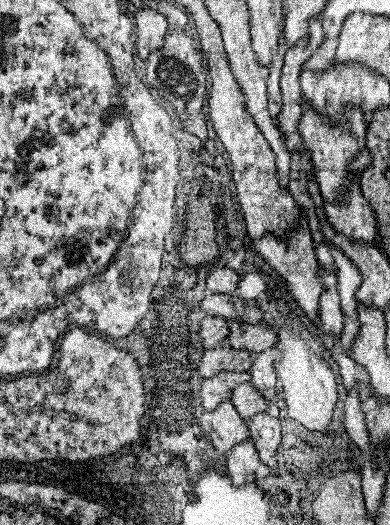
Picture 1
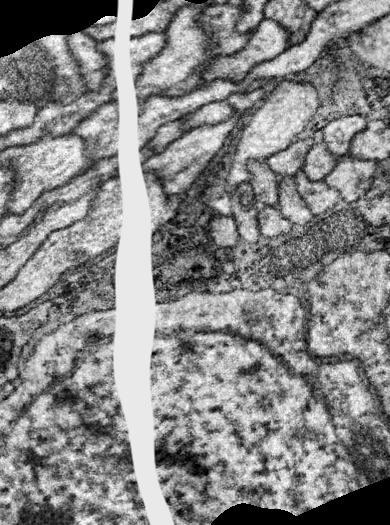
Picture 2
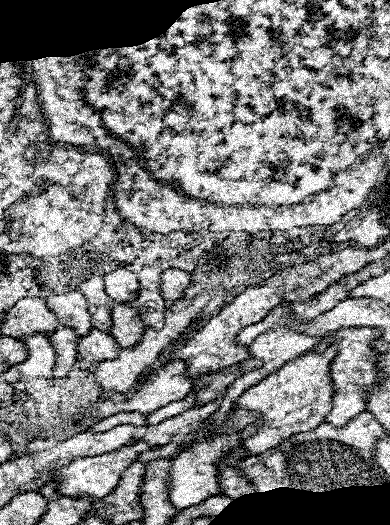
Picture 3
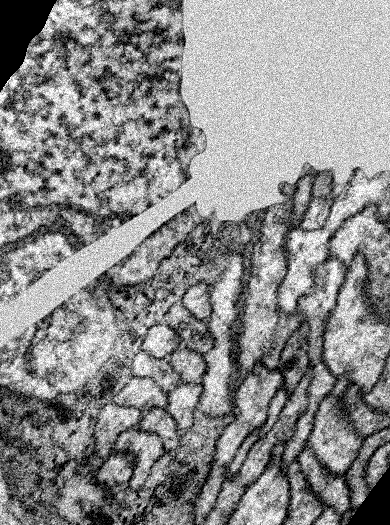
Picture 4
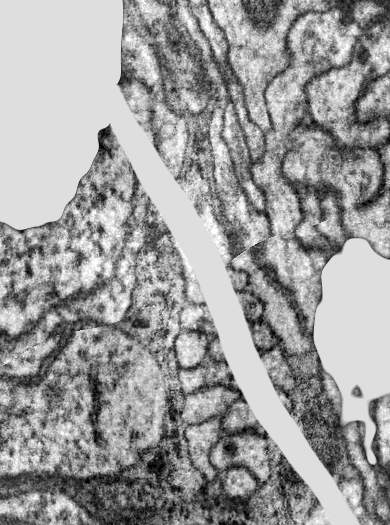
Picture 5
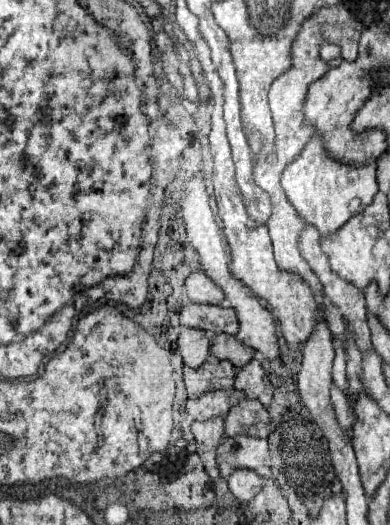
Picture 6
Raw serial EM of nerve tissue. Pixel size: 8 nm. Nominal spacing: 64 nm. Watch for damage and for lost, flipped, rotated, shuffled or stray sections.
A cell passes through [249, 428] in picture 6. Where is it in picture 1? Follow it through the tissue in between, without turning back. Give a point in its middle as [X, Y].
[247, 400]

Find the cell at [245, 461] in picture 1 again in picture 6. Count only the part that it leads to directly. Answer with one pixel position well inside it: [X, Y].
[245, 484]

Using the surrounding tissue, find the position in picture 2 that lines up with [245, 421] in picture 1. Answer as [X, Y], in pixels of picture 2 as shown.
[334, 157]

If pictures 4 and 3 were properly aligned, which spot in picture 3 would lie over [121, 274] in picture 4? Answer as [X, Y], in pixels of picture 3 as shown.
[134, 208]

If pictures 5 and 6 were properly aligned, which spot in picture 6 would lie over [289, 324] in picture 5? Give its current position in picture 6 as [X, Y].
[268, 336]

